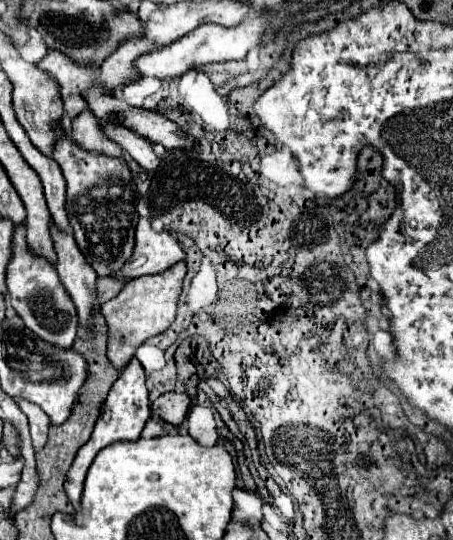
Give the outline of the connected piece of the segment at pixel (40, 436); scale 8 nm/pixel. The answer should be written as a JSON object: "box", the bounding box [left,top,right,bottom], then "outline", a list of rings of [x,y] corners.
{"box":[16,400,50,450],"outline":[[[16,400],[20,410],[28,416],[30,420],[30,434],[32,434],[32,442],[34,442],[34,448],[40,450],[44,444],[46,444],[46,434],[48,434],[48,426],[50,426],[50,420],[46,416],[46,412],[42,412],[40,406],[28,402],[28,400]]]}

